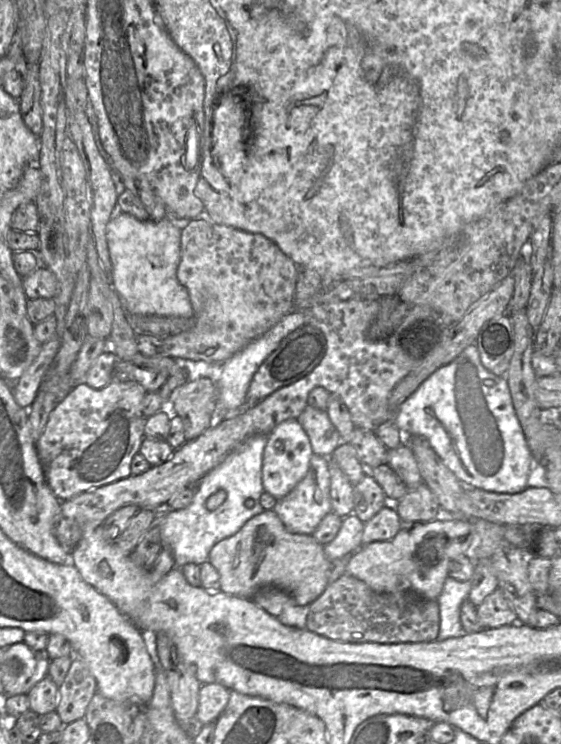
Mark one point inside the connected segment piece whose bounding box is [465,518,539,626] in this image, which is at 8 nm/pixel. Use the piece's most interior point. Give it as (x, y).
(509, 563)

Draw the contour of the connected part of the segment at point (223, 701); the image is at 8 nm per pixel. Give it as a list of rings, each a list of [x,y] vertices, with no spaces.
[[[218,683],[201,684],[195,720],[199,724],[214,723],[226,707],[230,690]]]

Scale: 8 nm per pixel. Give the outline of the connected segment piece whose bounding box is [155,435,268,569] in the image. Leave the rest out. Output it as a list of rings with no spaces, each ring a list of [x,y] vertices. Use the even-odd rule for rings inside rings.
[[[256,435],[229,453],[194,486],[192,501],[186,508],[157,510],[162,512],[155,525],[160,530],[162,547],[167,547],[172,553],[175,567],[181,569],[188,563],[200,566],[208,562],[209,553],[215,544],[237,533],[249,519],[265,510],[259,499],[264,493],[262,459],[267,438],[268,435]],[[219,491],[225,492],[225,500],[217,508],[208,509],[207,501]]]

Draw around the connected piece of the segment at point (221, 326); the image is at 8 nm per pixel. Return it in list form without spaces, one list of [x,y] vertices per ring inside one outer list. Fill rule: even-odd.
[[[206,217],[196,218],[181,224],[180,252],[180,262],[176,275],[178,281],[187,289],[193,309],[193,325],[187,331],[162,338],[162,353],[177,361],[182,361],[183,366],[189,372],[194,372],[193,367],[196,367],[196,364],[221,365],[248,343],[265,334],[288,312],[292,311],[299,267],[274,242],[263,235],[217,224]]]

